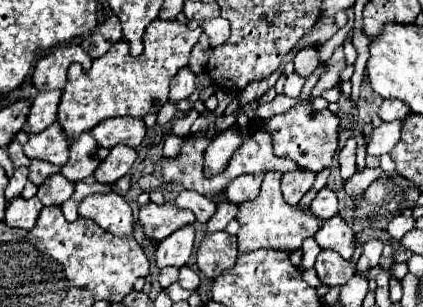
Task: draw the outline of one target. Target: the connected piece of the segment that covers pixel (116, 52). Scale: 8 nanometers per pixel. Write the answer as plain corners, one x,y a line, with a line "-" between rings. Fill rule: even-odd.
155,19
145,29
145,51
139,57
131,57
129,43
119,41
113,45
103,57
93,61
89,73
75,63
69,67
67,85
63,89
61,105
59,105
59,91
41,91
33,103
27,117
29,133
41,133
53,121
57,121
57,107
59,107
59,123
67,137
75,139
85,131
91,131
105,119
111,117
145,117
149,113
159,113
159,109
167,103
169,83
177,75
181,67
189,63
191,47
197,43
203,31
191,31
187,25
179,21
161,21

